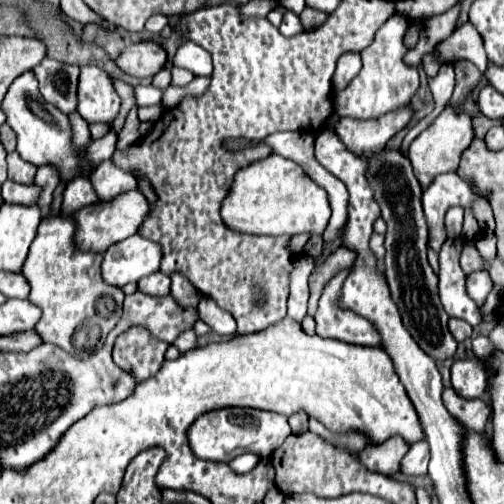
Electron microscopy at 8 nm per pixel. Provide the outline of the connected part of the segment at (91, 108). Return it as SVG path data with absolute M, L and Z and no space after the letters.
M83 65L77 85L77 113L87 123L111 123L121 107L113 79L95 65Z

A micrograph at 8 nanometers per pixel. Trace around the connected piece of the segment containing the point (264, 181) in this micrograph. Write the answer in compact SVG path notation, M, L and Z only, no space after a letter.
M271 155L249 169L241 169L235 177L229 197L225 197L221 207L221 217L225 225L241 233L257 235L299 235L311 233L311 241L303 247L309 257L319 257L323 253L323 231L331 217L331 207L327 201L327 191L319 187L295 161L281 155Z

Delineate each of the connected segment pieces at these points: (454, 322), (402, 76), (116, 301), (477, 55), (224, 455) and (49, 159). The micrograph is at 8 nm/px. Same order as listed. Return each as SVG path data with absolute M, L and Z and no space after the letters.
M451 317L451 319L449 319L449 331L451 331L451 335L461 343L461 341L465 341L465 339L471 337L473 327L471 327L467 321L463 321L463 319Z
M395 13L387 19L387 23L377 31L375 41L361 51L363 69L361 73L335 95L335 111L341 117L357 117L357 119L371 119L381 117L405 103L411 101L419 87L419 73L413 67L407 67L401 59L407 53L403 45L403 35L409 27L407 17Z
M45 215L41 219L37 237L29 251L29 261L25 261L23 275L27 277L31 285L29 299L43 309L41 321L35 325L35 331L41 333L41 339L45 343L53 343L77 357L83 355L79 347L73 343L73 335L83 325L99 325L101 333L109 333L117 321L121 319L123 309L123 297L125 293L121 287L109 285L101 277L101 253L85 253L75 247L75 233L77 223L71 215L63 217L57 215Z
M469 21L457 27L453 35L445 39L445 57L449 57L449 53L461 53L461 57L467 57L467 61L475 63L481 73L487 71L487 53L483 39Z
M221 409L199 417L189 427L189 445L199 459L215 461L215 463L229 463L239 453L257 453L263 459L269 459L273 449L277 449L287 437L291 435L291 427L285 415L259 411L259 409Z
M31 71L23 73L21 77L17 77L17 81L13 81L13 85L9 87L9 93L5 95L1 109L7 115L7 123L17 133L17 151L25 161L37 167L53 165L59 173L61 183L73 181L77 177L85 177L85 163L87 163L83 157L85 147L77 147L73 143L73 131L71 131L69 117L61 113L55 105L49 105L43 101L37 89L37 79L33 77Z

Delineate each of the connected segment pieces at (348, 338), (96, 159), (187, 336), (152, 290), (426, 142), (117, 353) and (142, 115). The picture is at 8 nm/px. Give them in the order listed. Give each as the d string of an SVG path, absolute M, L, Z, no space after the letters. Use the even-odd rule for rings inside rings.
M343 269L325 283L319 299L319 309L315 315L317 335L351 343L351 345L381 347L381 335L377 333L371 321L359 317L357 313L337 309L337 293L349 273L351 269Z
M111 129L105 137L89 143L89 159L93 161L93 167L97 167L97 163L101 163L103 159L109 159L115 153L115 149L117 149L117 135L119 133Z
M189 331L189 333L181 333L181 337L177 337L177 341L172 345L175 345L181 353L187 353L187 351L191 351L191 349L195 349L197 347L197 333L195 331Z
M157 271L139 281L139 291L147 295L169 295L169 285L171 285L169 275Z
M445 107L441 111L441 115L419 135L413 139L411 147L409 147L409 161L413 165L413 173L421 185L421 189L425 191L433 177L439 175L439 171L455 171L459 167L459 157L461 153L469 147L469 143L473 141L473 123L471 123L471 115L465 111L457 111L453 107Z
M133 327L117 339L113 359L141 383L161 369L167 347L169 343L155 339L145 327Z
M151 105L151 107L139 107L139 121L145 123L145 121L157 121L163 113L163 107L161 105Z

